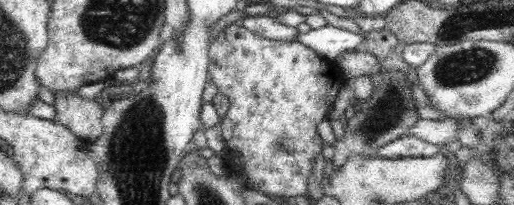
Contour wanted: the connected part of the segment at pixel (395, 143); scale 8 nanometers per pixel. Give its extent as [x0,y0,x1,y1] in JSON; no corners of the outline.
[375,132,437,159]

